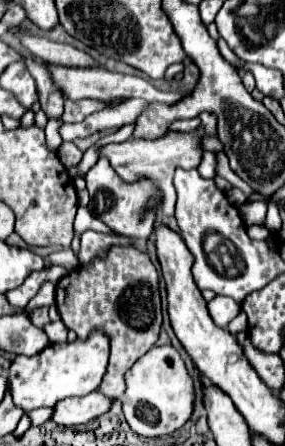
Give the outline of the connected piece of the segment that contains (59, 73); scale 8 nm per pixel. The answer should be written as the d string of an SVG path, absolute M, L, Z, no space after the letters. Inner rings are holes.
M49 66L49 74L53 74L53 82L61 86L61 92L65 98L79 100L79 98L97 98L97 100L111 100L111 98L143 98L147 102L163 102L173 104L185 96L185 92L161 92L153 88L147 80L137 76L127 76L119 72L111 72L105 68L65 68L65 66Z

